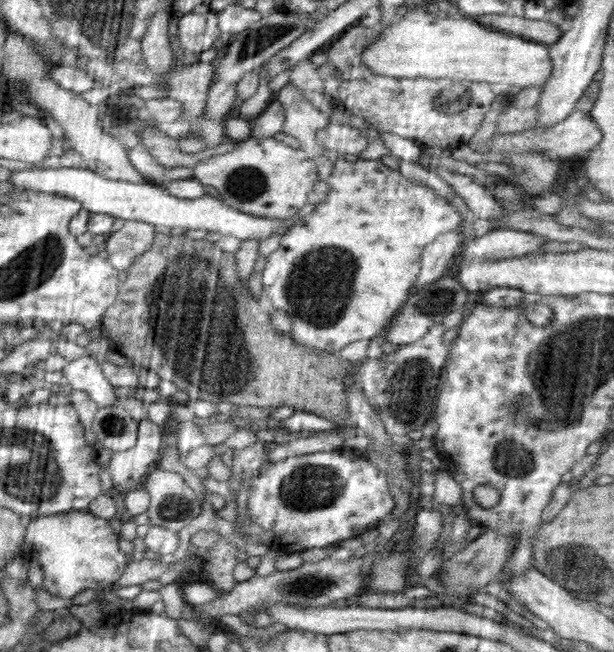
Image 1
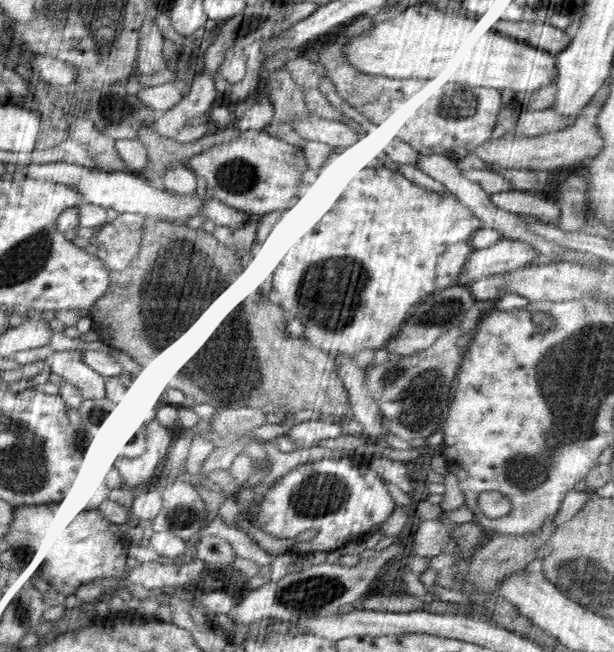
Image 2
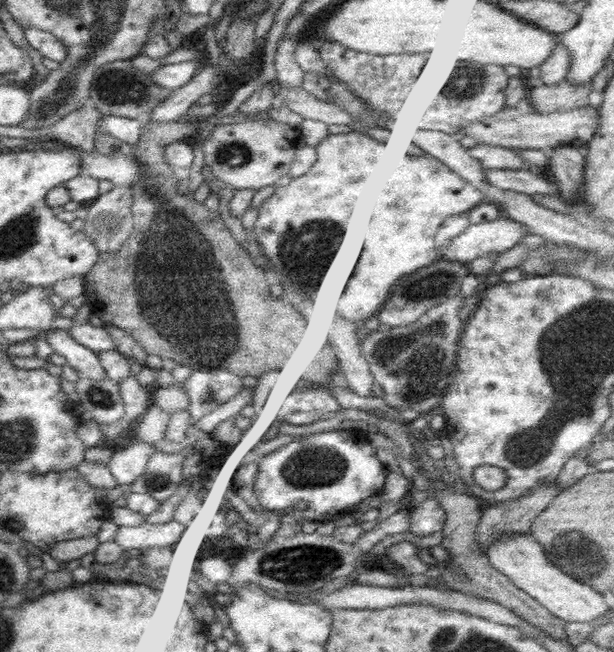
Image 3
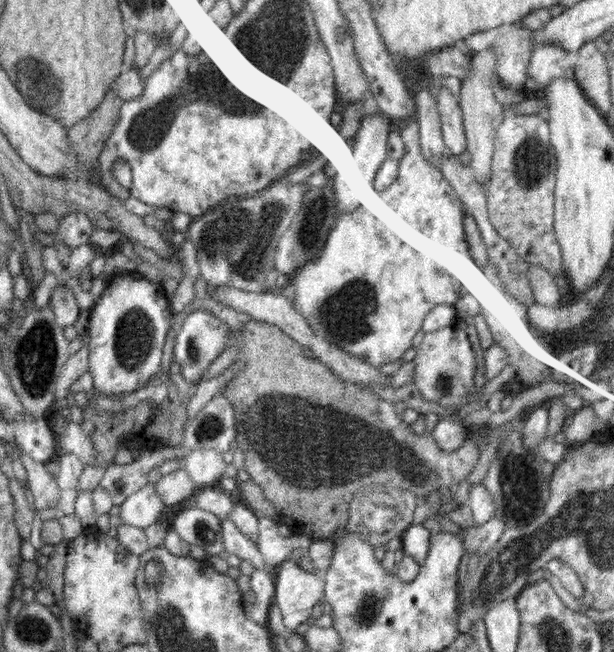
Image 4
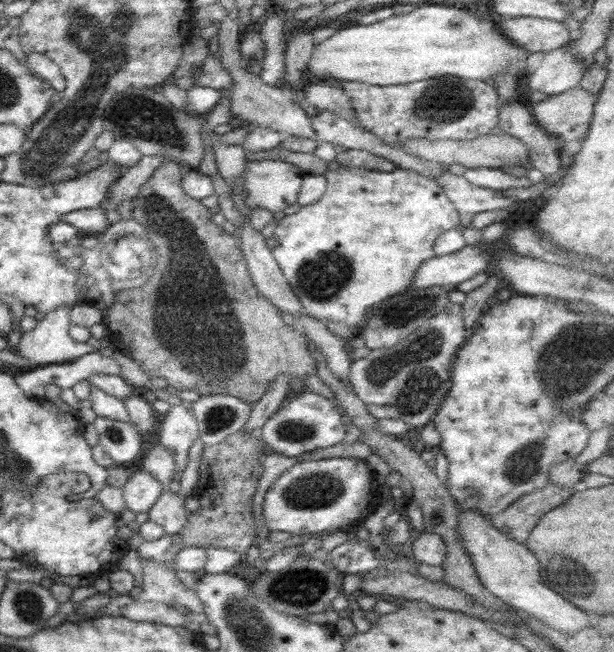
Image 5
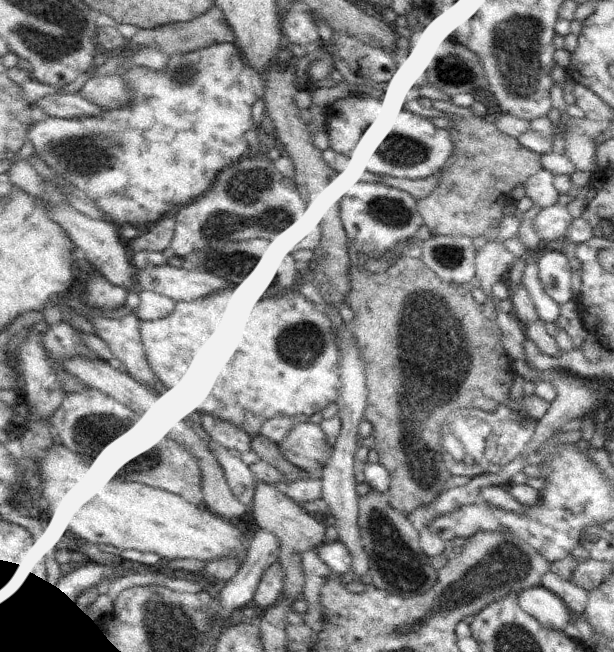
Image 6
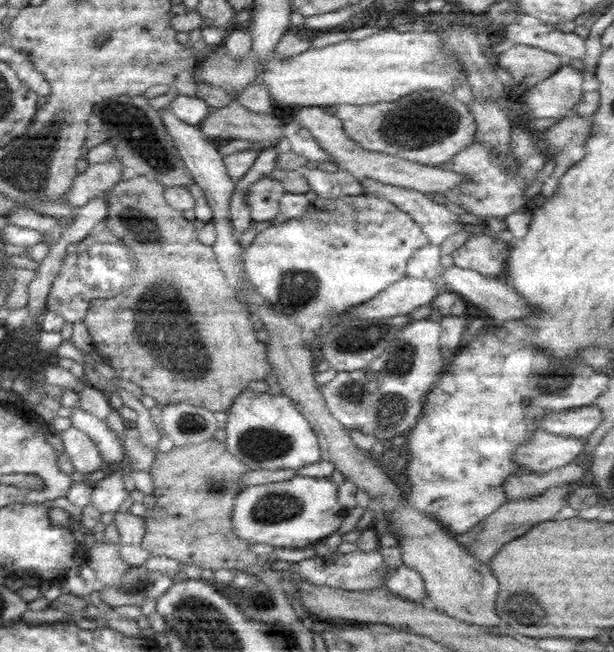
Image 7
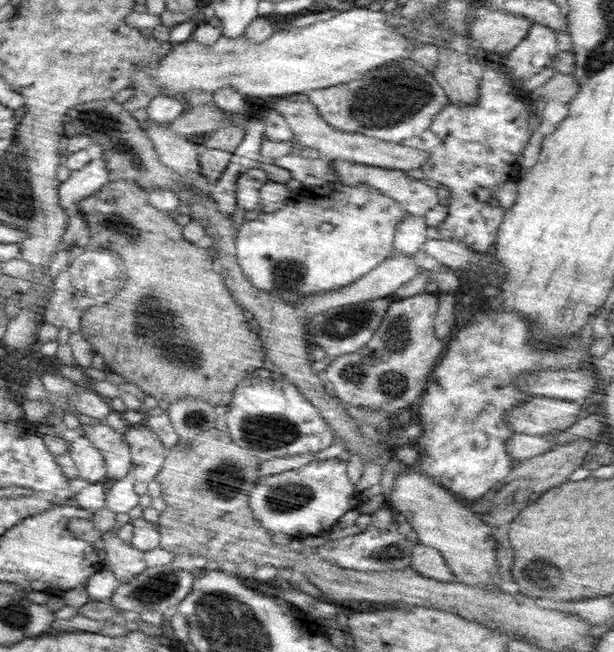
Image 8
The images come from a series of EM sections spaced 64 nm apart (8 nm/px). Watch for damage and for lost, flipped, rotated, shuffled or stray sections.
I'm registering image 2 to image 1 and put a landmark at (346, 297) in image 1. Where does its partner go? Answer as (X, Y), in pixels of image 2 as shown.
(357, 306)

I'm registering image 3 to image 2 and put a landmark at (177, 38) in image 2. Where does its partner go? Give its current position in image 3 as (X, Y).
(184, 21)

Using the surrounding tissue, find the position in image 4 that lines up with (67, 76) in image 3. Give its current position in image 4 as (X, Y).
(531, 553)

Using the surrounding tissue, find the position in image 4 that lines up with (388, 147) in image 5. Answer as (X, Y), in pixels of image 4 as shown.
(489, 226)

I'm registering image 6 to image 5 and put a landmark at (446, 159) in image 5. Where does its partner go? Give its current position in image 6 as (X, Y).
(123, 381)

